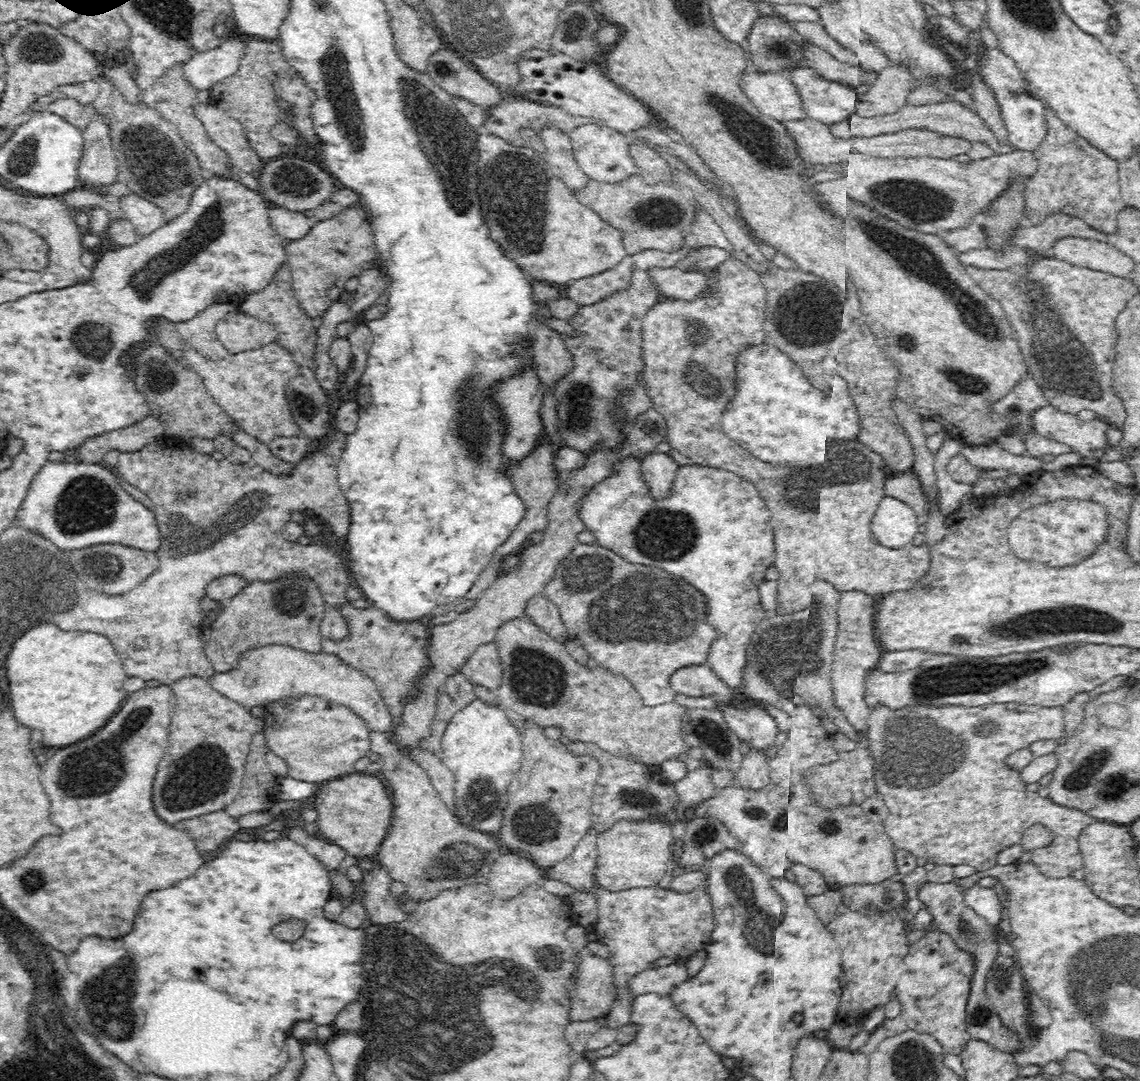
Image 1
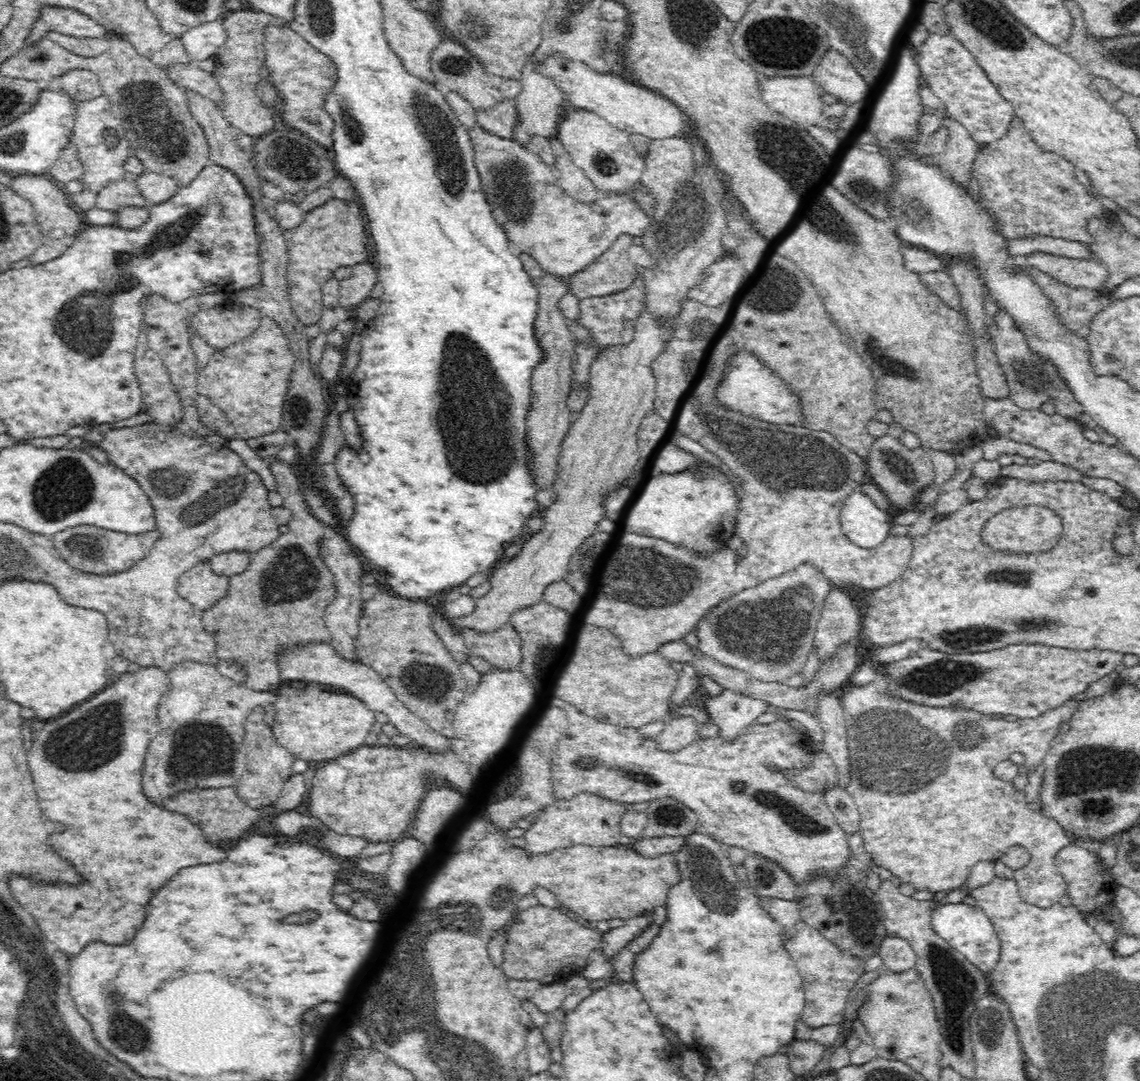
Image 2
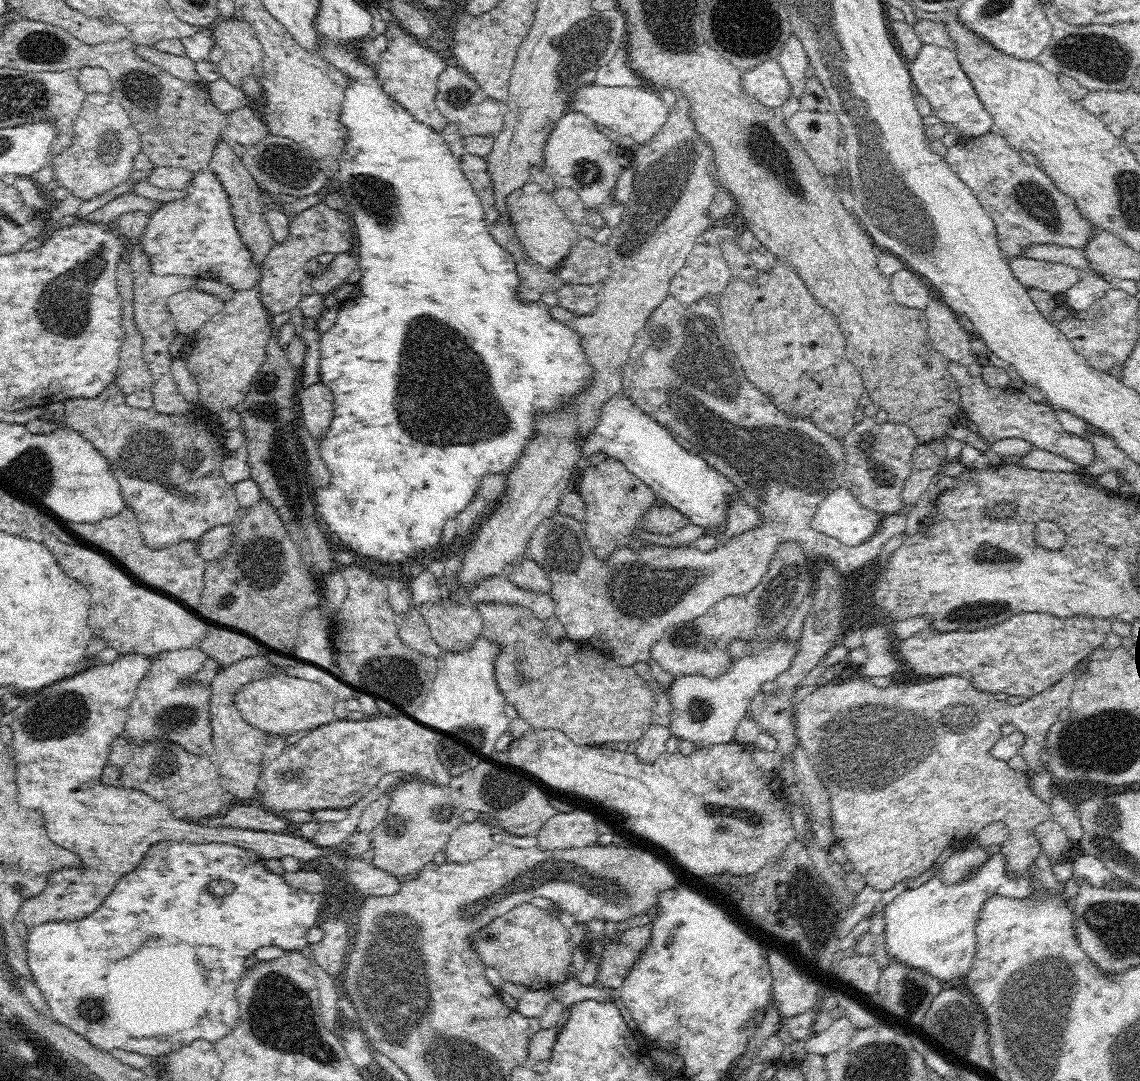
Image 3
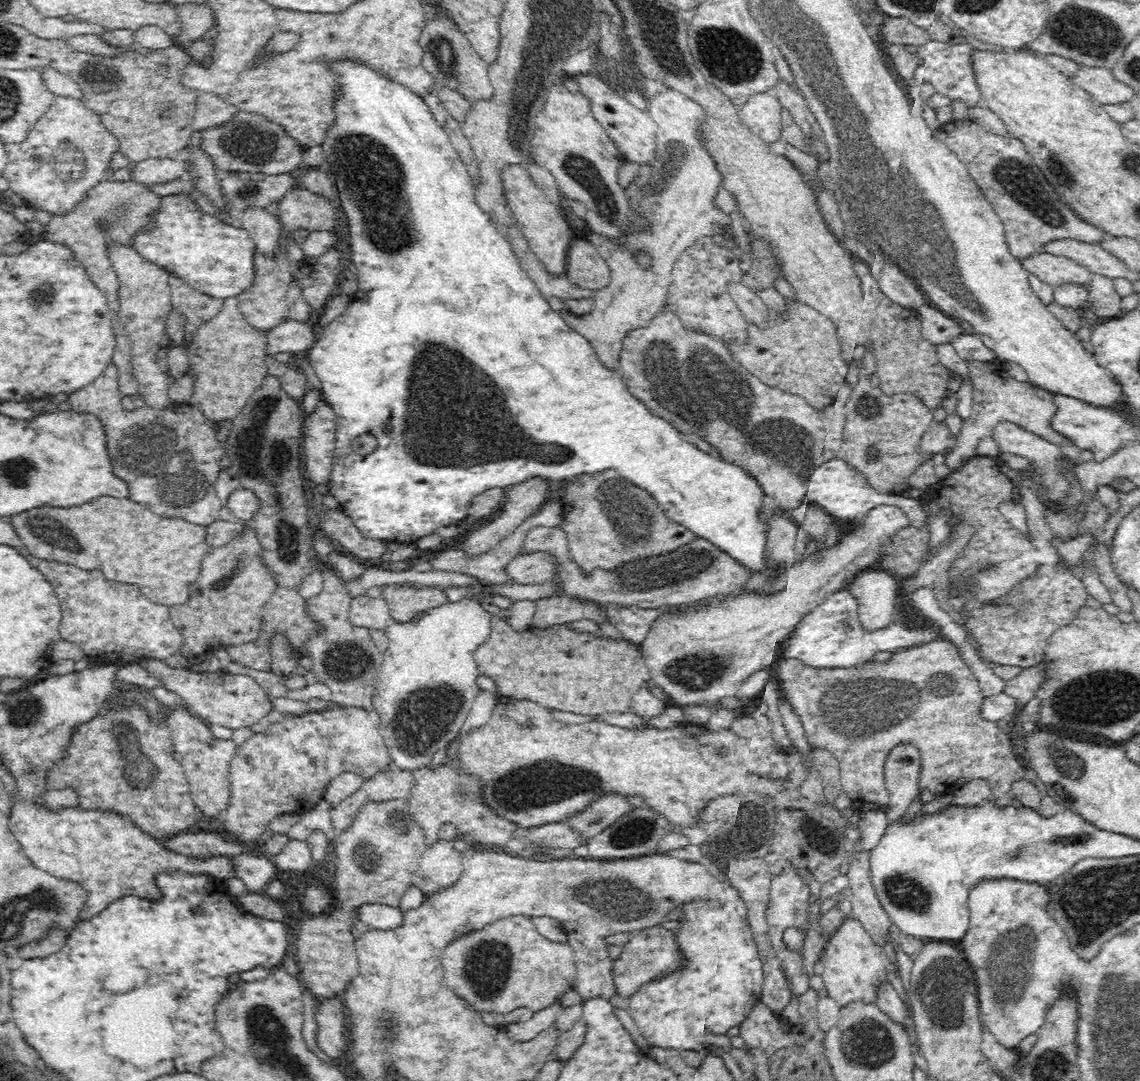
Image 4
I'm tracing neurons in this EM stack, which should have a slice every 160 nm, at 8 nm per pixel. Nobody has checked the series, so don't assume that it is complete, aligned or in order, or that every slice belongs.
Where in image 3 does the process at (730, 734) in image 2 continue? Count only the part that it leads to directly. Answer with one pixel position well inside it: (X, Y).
(709, 711)

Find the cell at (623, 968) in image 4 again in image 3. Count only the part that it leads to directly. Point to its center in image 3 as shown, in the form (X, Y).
(618, 959)

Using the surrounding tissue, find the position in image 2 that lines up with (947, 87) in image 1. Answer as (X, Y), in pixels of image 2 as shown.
(918, 92)

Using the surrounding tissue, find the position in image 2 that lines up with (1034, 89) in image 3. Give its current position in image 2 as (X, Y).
(1046, 76)

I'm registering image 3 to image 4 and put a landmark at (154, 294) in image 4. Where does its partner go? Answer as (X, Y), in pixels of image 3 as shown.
(157, 281)

